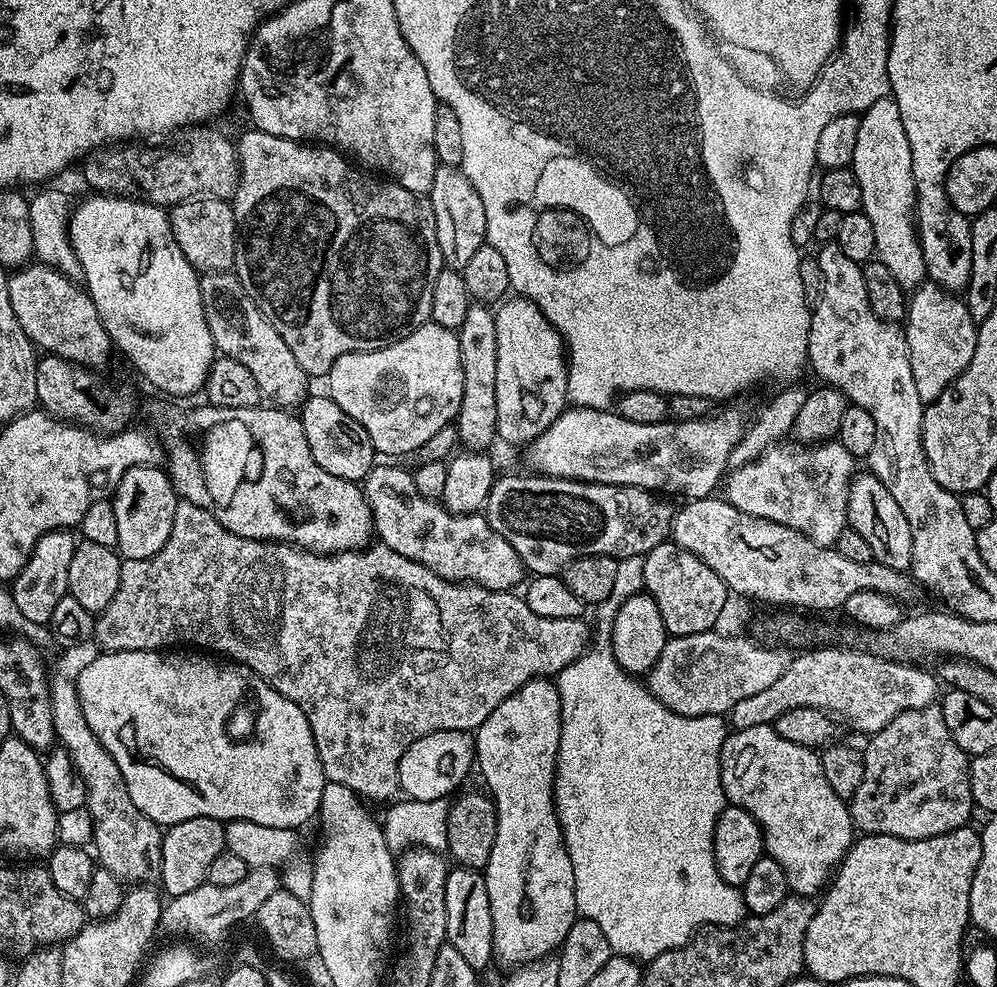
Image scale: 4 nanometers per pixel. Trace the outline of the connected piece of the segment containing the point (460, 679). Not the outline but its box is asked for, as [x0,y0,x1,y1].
[94,499,590,802]

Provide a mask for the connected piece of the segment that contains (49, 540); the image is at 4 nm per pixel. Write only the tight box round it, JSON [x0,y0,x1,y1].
[10,530,78,625]

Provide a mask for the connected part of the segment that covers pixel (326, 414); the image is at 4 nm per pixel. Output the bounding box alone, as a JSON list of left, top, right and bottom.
[298,394,378,481]

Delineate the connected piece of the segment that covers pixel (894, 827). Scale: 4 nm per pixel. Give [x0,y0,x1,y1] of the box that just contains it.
[850,707,971,840]

